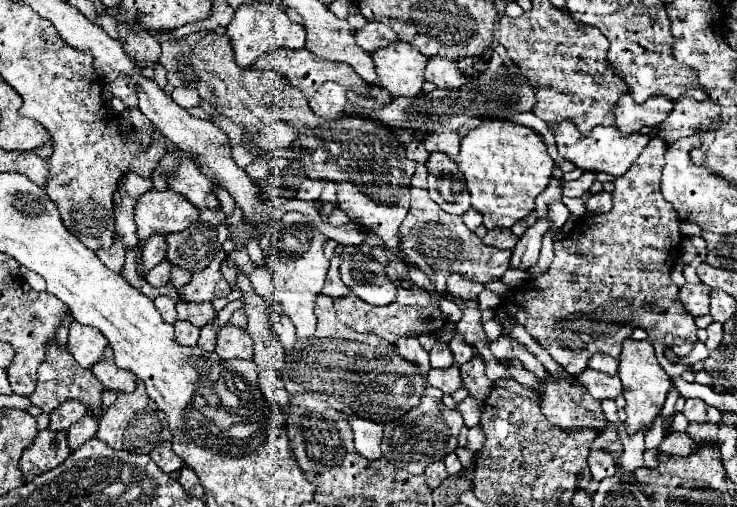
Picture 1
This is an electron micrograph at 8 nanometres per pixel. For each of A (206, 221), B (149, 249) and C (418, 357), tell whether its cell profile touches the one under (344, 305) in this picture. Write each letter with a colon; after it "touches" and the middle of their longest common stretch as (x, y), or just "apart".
A: apart
B: apart
C: touches (405, 336)

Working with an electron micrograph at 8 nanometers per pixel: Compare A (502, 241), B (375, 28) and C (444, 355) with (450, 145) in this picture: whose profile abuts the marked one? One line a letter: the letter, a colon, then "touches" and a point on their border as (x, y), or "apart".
A: apart
B: apart
C: apart

